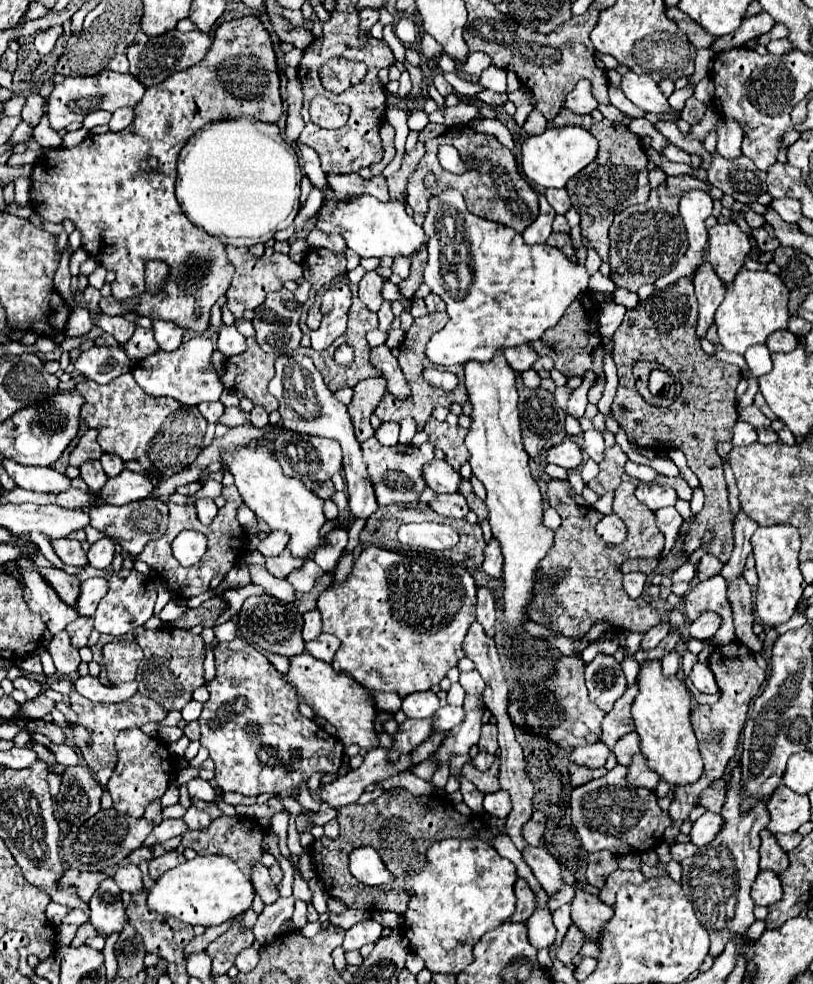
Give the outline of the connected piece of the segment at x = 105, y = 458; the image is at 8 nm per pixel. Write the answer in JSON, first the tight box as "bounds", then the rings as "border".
{"bounds":[101,454,125,476],"border":[[[103,454],[101,464],[103,464],[103,470],[107,472],[107,476],[115,476],[125,468],[123,460],[117,454]]]}

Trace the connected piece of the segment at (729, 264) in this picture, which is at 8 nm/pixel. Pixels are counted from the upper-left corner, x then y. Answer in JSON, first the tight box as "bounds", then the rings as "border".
{"bounds":[709,220,751,284],"border":[[[733,220],[725,224],[715,224],[711,228],[709,262],[725,284],[733,282],[749,250],[751,250],[749,236]]]}

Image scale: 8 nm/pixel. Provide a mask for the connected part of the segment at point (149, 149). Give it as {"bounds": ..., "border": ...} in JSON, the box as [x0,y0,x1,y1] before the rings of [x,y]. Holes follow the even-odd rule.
{"bounds":[31,14,283,332],"border":[[[255,14],[227,20],[215,30],[213,46],[199,64],[183,72],[175,72],[161,84],[147,88],[131,126],[121,132],[91,134],[75,148],[53,148],[45,152],[35,162],[31,178],[31,206],[47,222],[61,224],[65,218],[75,222],[75,228],[83,232],[83,246],[87,252],[107,270],[115,270],[117,278],[111,284],[113,296],[119,300],[137,294],[141,296],[141,304],[135,308],[139,316],[147,316],[151,320],[163,318],[193,332],[203,332],[209,326],[211,306],[227,292],[233,280],[233,266],[225,254],[225,246],[193,226],[175,198],[179,152],[205,124],[239,116],[249,116],[259,122],[277,122],[281,114],[283,102],[279,92],[279,68],[269,32]],[[145,260],[165,260],[171,266],[171,278],[167,280],[167,290],[163,294],[145,294]]]}

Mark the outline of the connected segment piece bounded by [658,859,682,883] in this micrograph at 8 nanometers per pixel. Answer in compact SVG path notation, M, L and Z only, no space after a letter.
M670 860L668 863L664 864L662 862L659 862L658 867L666 870L670 877L677 883L681 882L681 876L682 876L682 868L679 862L676 862L675 860Z

